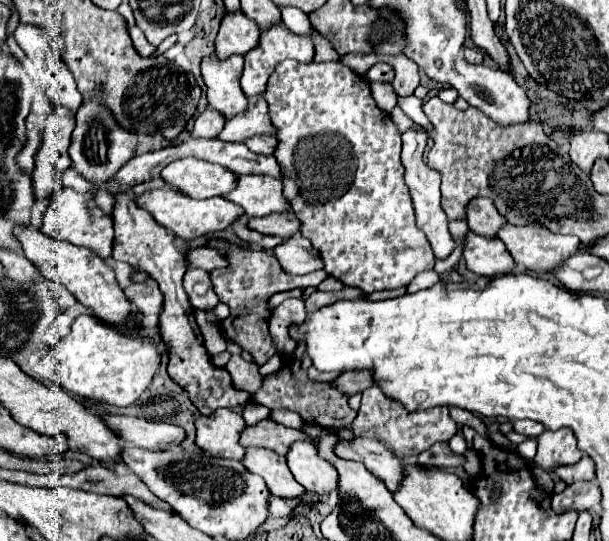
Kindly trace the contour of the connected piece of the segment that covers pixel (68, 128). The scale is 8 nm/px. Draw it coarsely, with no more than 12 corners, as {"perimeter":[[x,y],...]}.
{"perimeter":[[55,108],[35,154],[35,200],[61,188],[75,120]]}

